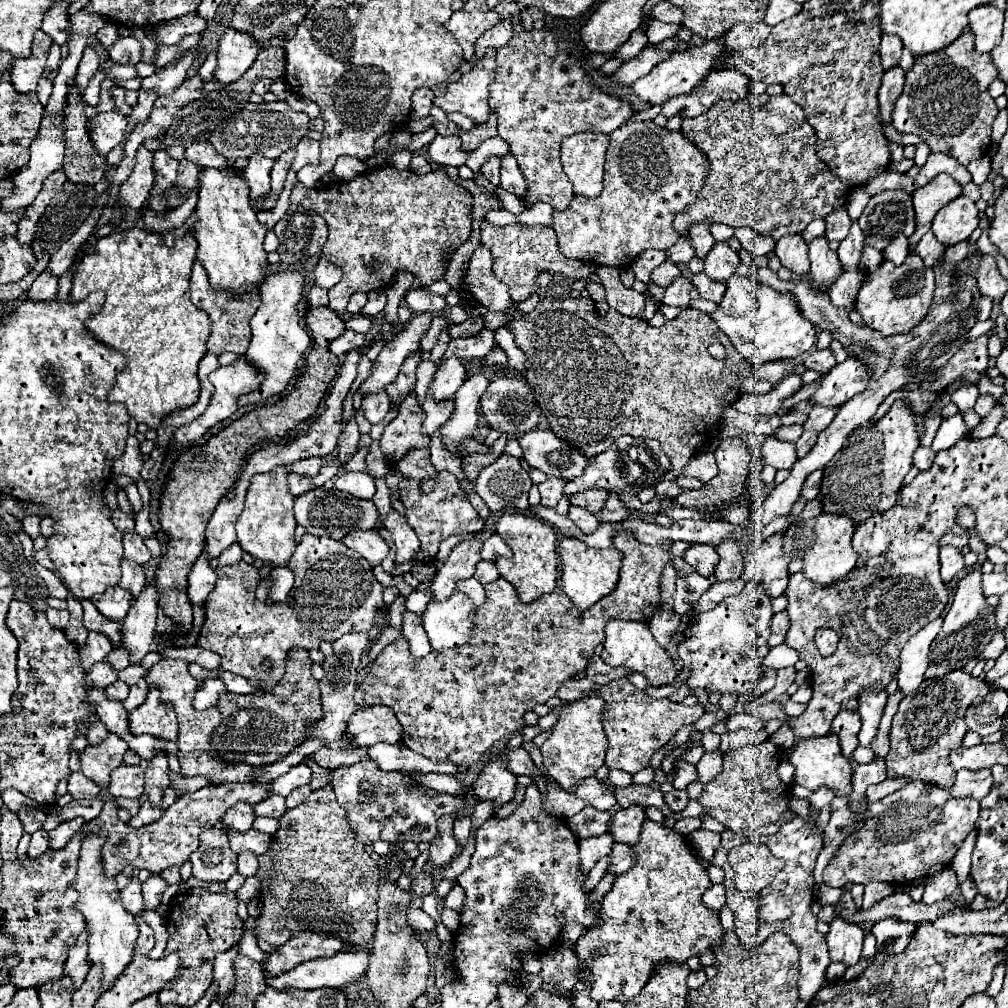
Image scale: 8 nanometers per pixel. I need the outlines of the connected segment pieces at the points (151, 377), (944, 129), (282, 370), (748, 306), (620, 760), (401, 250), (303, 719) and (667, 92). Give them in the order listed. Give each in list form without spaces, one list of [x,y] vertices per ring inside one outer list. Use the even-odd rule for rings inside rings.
[[[130,228],[124,232],[114,232],[110,236],[98,238],[98,242],[88,248],[82,256],[80,268],[72,280],[70,300],[80,302],[94,290],[104,290],[106,300],[94,316],[84,324],[92,336],[104,346],[126,356],[126,368],[118,374],[114,388],[108,394],[110,404],[126,404],[130,416],[136,422],[146,424],[148,428],[158,428],[160,422],[174,410],[192,406],[198,400],[198,362],[206,354],[206,340],[210,332],[210,318],[204,310],[196,308],[190,302],[190,268],[196,254],[196,238],[188,232],[184,238],[178,238],[174,248],[162,244],[160,234]]]
[[[966,30],[950,46],[916,58],[914,66],[906,72],[904,92],[898,98],[892,112],[892,126],[902,134],[920,136],[932,152],[944,152],[956,158],[962,166],[968,166],[972,160],[982,158],[992,146],[990,134],[992,134],[992,122],[998,116],[998,106],[994,104],[994,98],[990,98],[986,90],[994,78],[996,78],[994,64],[988,60],[988,54],[978,54],[972,50],[972,34]]]
[[[284,272],[284,274],[270,274],[264,284],[258,286],[260,290],[260,306],[256,314],[250,320],[252,328],[252,342],[244,354],[244,360],[252,364],[260,374],[264,374],[264,382],[250,394],[240,396],[238,406],[248,404],[260,404],[276,394],[280,394],[286,384],[292,380],[298,362],[302,360],[304,352],[310,346],[310,336],[304,332],[304,328],[298,322],[298,302],[304,292],[304,278],[298,272]]]
[[[738,274],[728,280],[726,294],[718,310],[712,314],[712,320],[716,320],[720,330],[732,340],[734,348],[752,366],[762,366],[764,362],[780,358],[794,358],[816,344],[816,330],[812,322],[800,314],[792,294],[754,284],[750,278],[742,278]]]
[[[570,678],[558,688],[556,696],[562,702],[574,702],[592,692],[604,700],[602,726],[604,726],[604,732],[608,738],[606,766],[610,770],[622,770],[628,774],[636,774],[642,768],[648,768],[650,756],[660,748],[660,744],[666,744],[680,728],[694,724],[704,714],[704,708],[700,708],[698,704],[686,706],[686,704],[676,704],[668,698],[656,700],[656,698],[648,696],[644,690],[638,690],[628,678],[614,680],[606,686],[596,686],[588,678],[580,678],[580,680]]]
[[[382,166],[368,174],[356,176],[350,182],[332,182],[326,188],[306,188],[300,182],[294,184],[290,194],[292,206],[304,206],[320,214],[328,224],[328,242],[324,244],[324,258],[342,270],[342,280],[328,290],[328,308],[344,314],[346,304],[354,292],[382,290],[390,284],[396,272],[412,272],[420,276],[422,284],[432,284],[442,280],[446,264],[442,262],[442,252],[448,248],[458,248],[470,236],[472,224],[472,194],[458,182],[452,180],[446,170],[436,170],[426,176],[418,176],[412,170],[396,170],[392,166]]]
[[[294,648],[288,654],[286,676],[276,684],[276,692],[254,692],[254,694],[224,694],[216,704],[224,716],[216,736],[212,738],[214,748],[224,760],[250,762],[250,764],[274,764],[290,754],[304,742],[306,726],[320,718],[320,690],[318,680],[312,676],[312,660],[308,650]]]
[[[716,38],[716,40],[708,40],[704,46],[686,48],[684,52],[672,52],[672,56],[660,62],[658,66],[654,66],[648,76],[636,80],[636,84],[632,84],[632,92],[646,104],[664,104],[674,96],[688,94],[696,84],[700,84],[700,80],[704,80],[704,76],[708,76],[708,72],[712,72],[712,60],[722,60],[734,54],[732,50],[722,46],[724,46],[724,40]]]

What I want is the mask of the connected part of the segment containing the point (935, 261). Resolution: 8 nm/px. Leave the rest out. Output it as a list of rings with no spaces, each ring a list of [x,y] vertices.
[[[926,234],[918,246],[916,246],[916,254],[922,256],[926,268],[934,268],[934,266],[940,266],[942,258],[944,258],[944,250],[946,246],[940,244],[932,234]]]

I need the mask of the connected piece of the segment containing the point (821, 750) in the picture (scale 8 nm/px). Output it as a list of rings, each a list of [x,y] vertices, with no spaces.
[[[826,734],[820,738],[800,738],[790,754],[790,764],[794,766],[796,784],[806,786],[808,790],[828,786],[838,796],[848,796],[848,792],[852,790],[852,784],[850,784],[852,766],[850,766],[850,760],[842,756],[840,746],[838,746],[838,738],[834,734]]]

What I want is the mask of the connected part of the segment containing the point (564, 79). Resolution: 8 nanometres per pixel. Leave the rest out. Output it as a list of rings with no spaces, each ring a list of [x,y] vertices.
[[[514,16],[512,40],[508,42],[508,46],[496,50],[496,80],[488,86],[488,90],[490,90],[490,98],[488,98],[490,108],[498,119],[498,136],[508,142],[514,158],[520,164],[520,170],[524,170],[526,184],[528,184],[526,202],[538,202],[538,200],[552,202],[550,196],[558,196],[558,210],[566,210],[572,202],[572,196],[574,196],[572,184],[560,164],[562,138],[572,136],[576,132],[610,134],[632,116],[632,108],[628,102],[608,96],[592,84],[592,80],[584,72],[582,64],[578,60],[570,58],[568,48],[562,42],[554,40],[554,36],[550,36],[544,30],[526,32],[520,26],[516,16]]]

